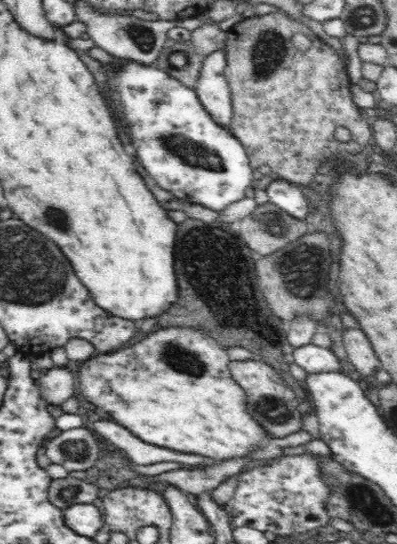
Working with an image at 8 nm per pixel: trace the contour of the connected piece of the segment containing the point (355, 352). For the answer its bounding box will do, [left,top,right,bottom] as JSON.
[339,329,380,377]

